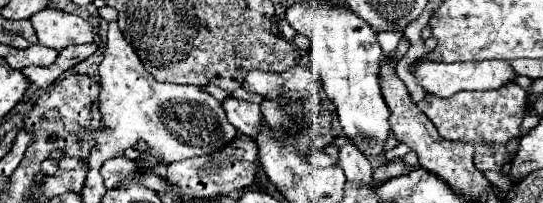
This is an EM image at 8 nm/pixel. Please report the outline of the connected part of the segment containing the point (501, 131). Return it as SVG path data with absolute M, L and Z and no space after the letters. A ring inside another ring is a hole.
M511 82L503 86L503 90L493 92L457 92L451 98L437 98L437 96L425 96L417 102L417 108L427 114L427 118L435 124L441 138L447 140L459 140L459 142L471 142L475 146L475 166L481 172L487 170L501 170L505 162L511 160L511 156L505 150L505 142L509 142L515 136L521 136L519 126L523 116L527 114L527 106L523 106L523 98L527 92ZM483 142L495 142L495 154L487 154L483 150Z

